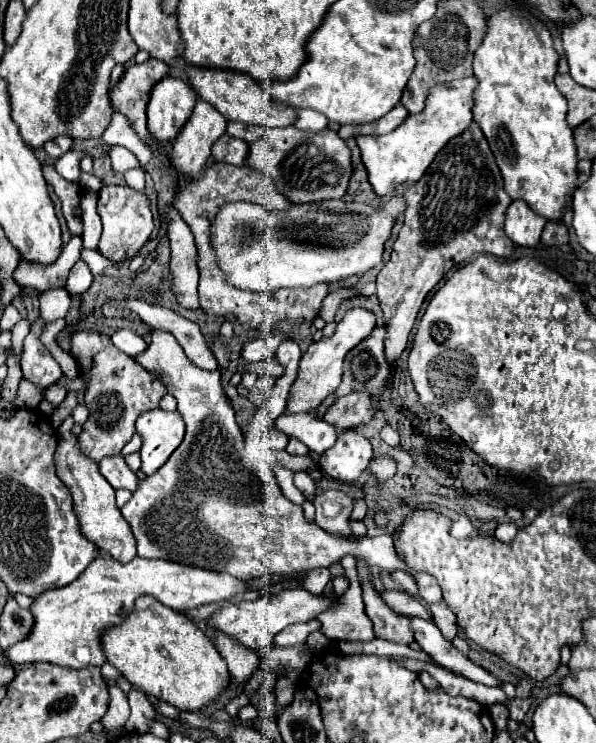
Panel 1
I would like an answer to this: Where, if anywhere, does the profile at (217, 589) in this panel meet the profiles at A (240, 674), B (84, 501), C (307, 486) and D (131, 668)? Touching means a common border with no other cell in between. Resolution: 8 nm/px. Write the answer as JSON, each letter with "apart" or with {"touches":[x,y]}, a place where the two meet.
{"A":"apart","B":{"touches":[115,558]},"C":"apart","D":{"touches":[129,614]}}

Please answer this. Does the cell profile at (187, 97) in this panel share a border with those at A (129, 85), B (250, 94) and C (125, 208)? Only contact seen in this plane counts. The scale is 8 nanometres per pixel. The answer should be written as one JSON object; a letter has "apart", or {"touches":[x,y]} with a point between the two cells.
{"A":{"touches":[146,117]},"B":{"touches":[194,90]},"C":"apart"}

